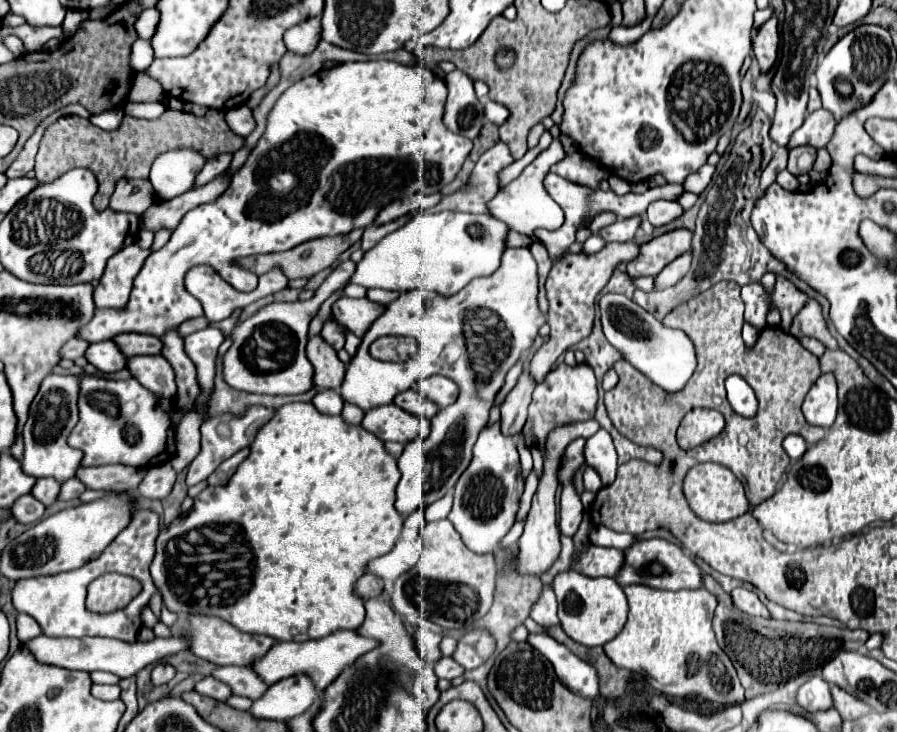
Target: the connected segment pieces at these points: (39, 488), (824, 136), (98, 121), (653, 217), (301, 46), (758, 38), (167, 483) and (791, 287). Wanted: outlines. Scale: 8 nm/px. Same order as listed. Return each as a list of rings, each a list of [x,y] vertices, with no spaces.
[[[41,478],[41,480],[35,482],[31,494],[33,494],[37,500],[41,500],[45,506],[51,506],[51,504],[57,500],[59,488],[61,488],[61,484],[59,484],[57,480],[53,480],[53,478]]]
[[[819,108],[805,116],[803,126],[791,136],[791,142],[787,146],[795,148],[801,144],[813,144],[815,148],[823,148],[831,140],[833,130],[835,130],[833,114],[825,108]]]
[[[109,108],[109,112],[93,114],[89,120],[91,120],[91,124],[95,124],[95,126],[101,128],[101,130],[115,130],[115,128],[119,128],[119,124],[121,124],[123,112],[125,112],[123,108]]]
[[[655,200],[647,208],[647,220],[653,226],[663,226],[663,224],[675,220],[681,214],[683,214],[683,208],[677,202],[671,202],[671,200]]]
[[[309,18],[299,26],[289,28],[283,36],[287,52],[297,52],[301,56],[307,56],[309,52],[313,52],[319,40],[321,40],[321,18]]]
[[[771,16],[763,26],[759,26],[751,36],[751,50],[757,58],[761,72],[767,72],[777,58],[779,46],[779,32],[777,32],[777,18]]]
[[[169,462],[155,464],[155,466],[151,466],[147,470],[147,474],[145,474],[143,482],[139,484],[137,492],[143,498],[157,498],[157,500],[161,500],[161,498],[165,498],[171,492],[173,484],[175,484],[175,470],[173,470],[173,466]]]
[[[777,276],[777,282],[771,294],[771,304],[777,306],[777,310],[781,310],[781,328],[785,332],[789,332],[793,316],[805,306],[805,302],[807,302],[805,292],[797,290],[795,284],[785,280],[783,276]]]

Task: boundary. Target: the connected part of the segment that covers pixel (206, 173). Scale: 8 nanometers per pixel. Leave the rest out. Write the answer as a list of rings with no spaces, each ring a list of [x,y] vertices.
[[[221,154],[221,156],[215,156],[211,160],[205,162],[203,170],[197,174],[197,180],[195,180],[195,186],[193,188],[199,188],[199,186],[205,186],[207,182],[211,182],[217,174],[221,174],[231,162],[231,154]]]

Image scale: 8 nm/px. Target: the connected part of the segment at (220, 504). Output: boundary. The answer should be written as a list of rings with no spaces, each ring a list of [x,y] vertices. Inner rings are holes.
[[[295,402],[295,404],[285,404],[285,406],[281,406],[281,408],[277,410],[277,416],[273,416],[273,420],[269,420],[269,422],[257,432],[253,444],[249,446],[249,456],[239,464],[239,468],[237,468],[237,472],[231,476],[231,480],[229,480],[225,486],[205,488],[205,490],[199,494],[199,498],[195,498],[195,504],[193,504],[193,510],[191,510],[191,512],[179,516],[179,518],[173,520],[165,530],[159,532],[159,536],[157,536],[157,554],[155,554],[153,564],[151,564],[151,576],[153,576],[153,582],[155,582],[157,590],[159,590],[161,596],[163,596],[163,604],[165,604],[169,610],[177,612],[177,614],[209,614],[209,616],[219,616],[219,618],[231,622],[231,624],[233,624],[235,628],[239,628],[241,632],[265,634],[265,636],[273,636],[275,640],[305,642],[305,640],[325,638],[325,636],[333,634],[333,632],[339,630],[339,628],[347,628],[347,630],[359,628],[359,626],[363,624],[363,620],[365,620],[365,608],[363,608],[363,600],[355,594],[353,584],[365,574],[365,566],[367,566],[369,560],[373,560],[373,558],[377,558],[377,556],[381,556],[381,554],[387,554],[387,552],[393,548],[393,544],[397,542],[397,538],[401,536],[401,530],[403,530],[403,516],[401,516],[401,514],[397,512],[397,508],[395,508],[395,486],[397,486],[397,482],[399,482],[399,476],[401,476],[401,474],[399,474],[399,468],[397,468],[397,460],[395,460],[391,454],[387,454],[383,442],[381,442],[377,436],[373,436],[371,432],[367,432],[365,428],[361,428],[361,426],[349,426],[341,416],[325,416],[325,414],[317,412],[317,408],[313,408],[311,402],[307,402],[307,404],[305,404],[305,402]],[[193,530],[199,530],[199,536],[201,536],[201,538],[205,538],[205,534],[211,534],[211,544],[207,544],[207,542],[201,540],[201,538],[199,538],[199,546],[189,544],[189,536],[191,536]]]

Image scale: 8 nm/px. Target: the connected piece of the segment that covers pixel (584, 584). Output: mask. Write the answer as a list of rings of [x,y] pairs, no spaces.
[[[575,570],[559,572],[551,584],[559,602],[559,622],[569,638],[583,646],[603,646],[613,640],[627,620],[627,598],[613,578],[589,578]]]

